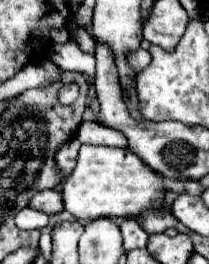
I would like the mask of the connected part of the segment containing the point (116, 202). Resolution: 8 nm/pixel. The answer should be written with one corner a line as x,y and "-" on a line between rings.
82,144
76,168
62,182
64,208
76,220
94,220
100,216
140,216
148,208
160,208
164,184
160,176
126,148

